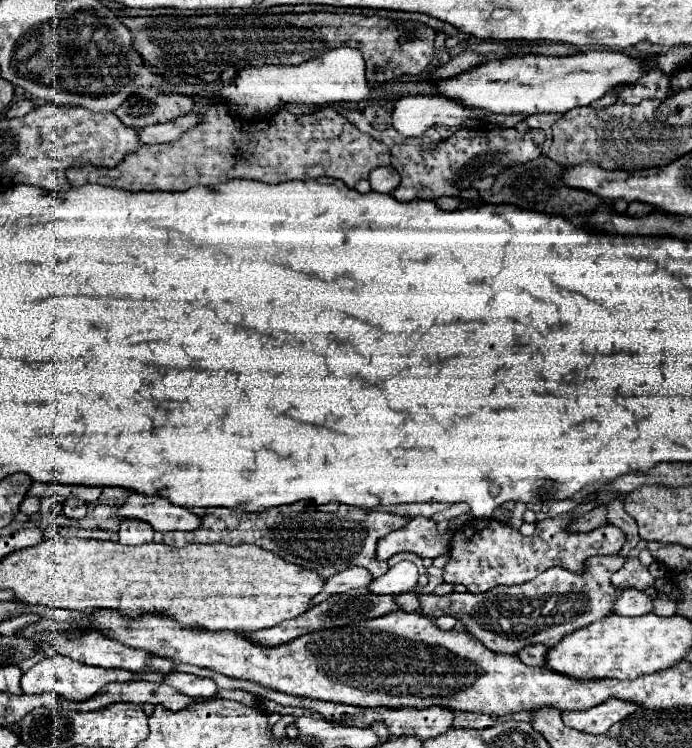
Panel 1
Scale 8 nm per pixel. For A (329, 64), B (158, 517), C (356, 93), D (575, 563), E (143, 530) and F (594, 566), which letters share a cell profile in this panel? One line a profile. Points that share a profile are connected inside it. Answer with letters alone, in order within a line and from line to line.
A C
B
D
E
F

